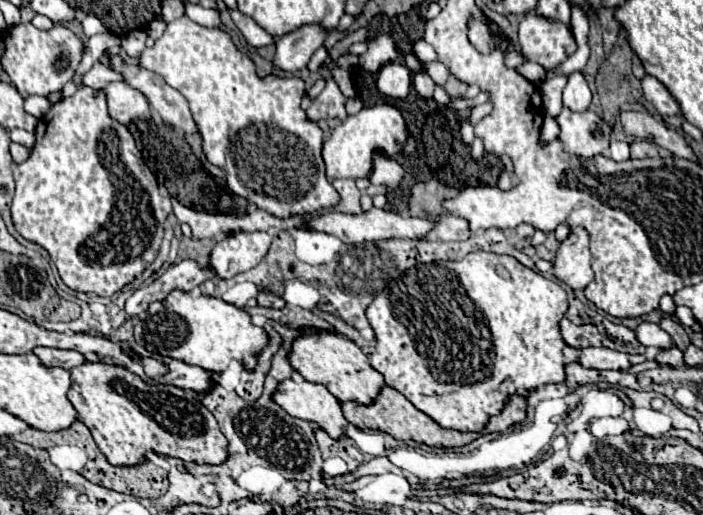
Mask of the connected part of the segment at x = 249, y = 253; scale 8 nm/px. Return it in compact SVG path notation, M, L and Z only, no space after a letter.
M235 232L221 240L211 252L209 264L219 278L231 278L245 270L255 268L271 246L267 232Z

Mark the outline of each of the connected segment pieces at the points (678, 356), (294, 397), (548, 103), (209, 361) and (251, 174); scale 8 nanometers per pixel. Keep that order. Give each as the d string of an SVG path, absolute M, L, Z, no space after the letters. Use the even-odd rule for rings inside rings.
M671 346L671 348L667 348L667 350L661 350L657 356L655 356L655 360L659 362L659 364L667 364L667 366L683 366L685 362L683 362L683 352L677 348L677 346Z
M287 378L277 386L273 400L289 416L313 420L331 438L339 438L343 434L347 420L341 414L339 400L323 384Z
M561 76L561 80L549 80L541 86L541 96L543 96L543 108L545 114L555 116L561 112L561 92L567 84L567 76Z
M175 288L163 302L153 302L147 308L147 314L149 316L145 316L141 326L135 326L135 342L149 352L171 356L205 370L225 370L233 358L241 360L245 368L253 368L255 354L267 342L265 330L253 326L245 310L207 294L195 298L189 292Z
M187 16L167 24L165 34L155 40L153 48L147 48L141 54L139 62L187 98L201 136L203 154L211 164L219 164L225 170L227 186L235 194L281 218L315 214L317 210L331 208L339 202L337 190L325 178L325 164L321 158L323 130L317 122L309 120L301 108L301 100L307 96L305 82L301 78L279 78L275 74L259 78L255 62L233 44L225 30L195 24Z

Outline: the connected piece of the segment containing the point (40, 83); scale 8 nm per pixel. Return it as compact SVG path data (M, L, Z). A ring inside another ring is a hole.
M59 22L51 30L37 30L33 24L17 24L7 28L1 40L5 44L1 66L23 98L33 94L49 96L53 92L59 92L69 80L75 78L75 70L83 56L81 38Z

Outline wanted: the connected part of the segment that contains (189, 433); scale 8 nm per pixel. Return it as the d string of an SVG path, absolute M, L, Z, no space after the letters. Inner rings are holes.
M85 362L69 372L69 400L111 464L137 464L147 450L199 464L219 464L227 458L227 440L213 414L199 402L199 394L193 390L169 384L153 386L121 366L103 362Z

